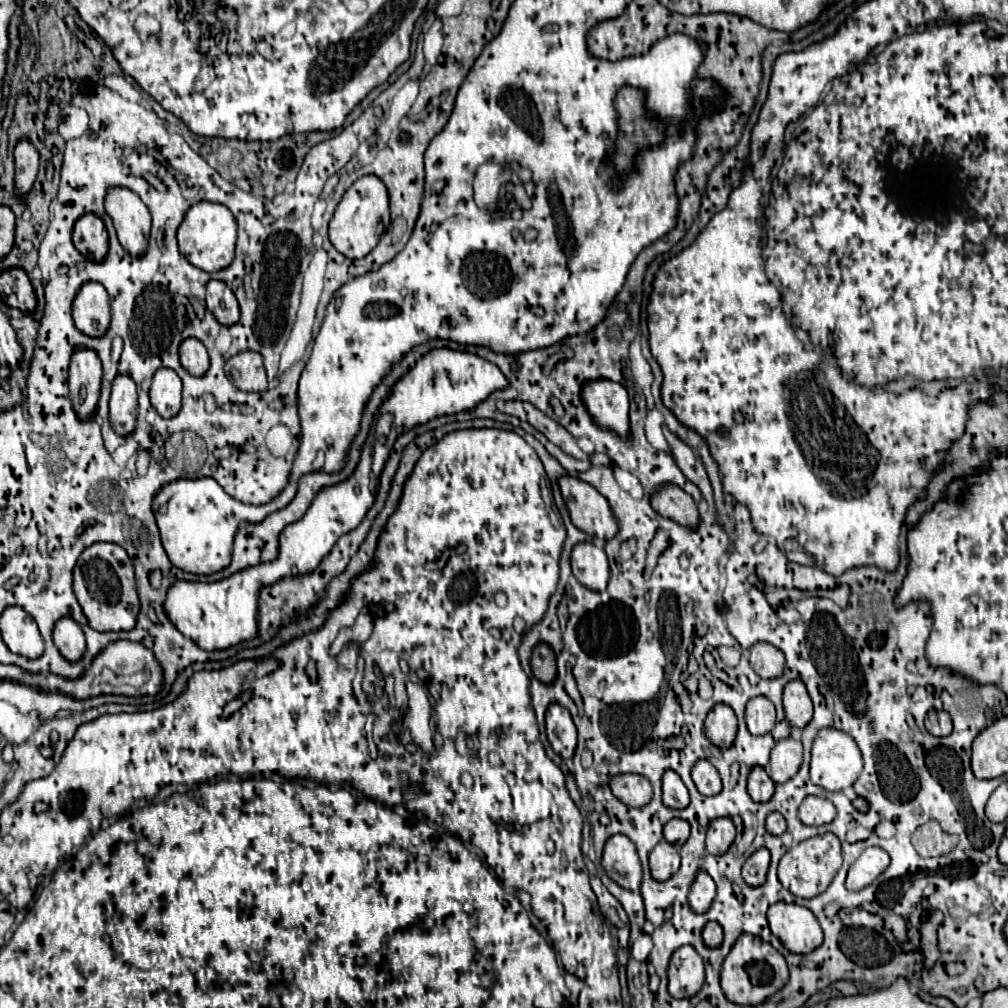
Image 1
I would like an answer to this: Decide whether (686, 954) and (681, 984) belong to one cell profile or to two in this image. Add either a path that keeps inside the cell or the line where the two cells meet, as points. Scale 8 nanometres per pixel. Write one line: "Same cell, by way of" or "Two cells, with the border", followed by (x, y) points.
Same cell, by way of (691, 957)

